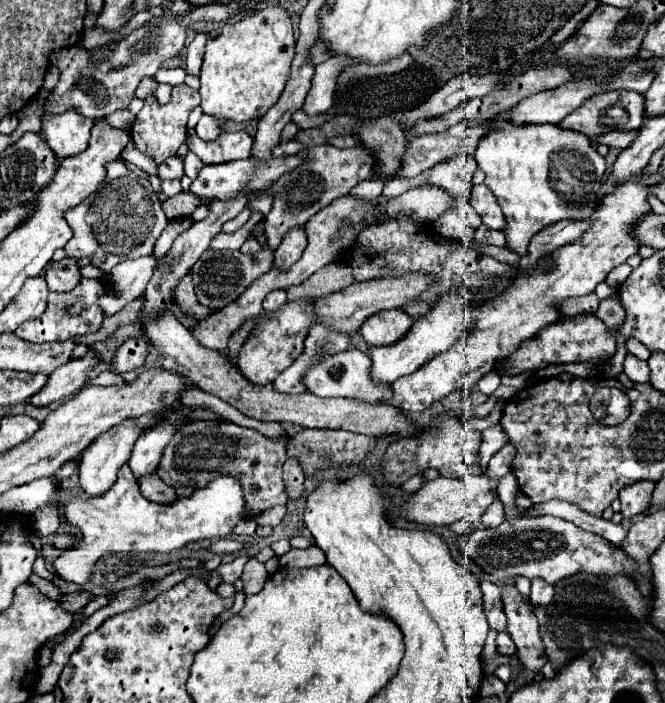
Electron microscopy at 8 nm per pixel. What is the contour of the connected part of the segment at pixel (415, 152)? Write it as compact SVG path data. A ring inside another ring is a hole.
M460 122L440 134L426 134L420 138L412 138L398 176L410 178L456 154L462 154L462 152L474 154L476 144L480 136L486 132L486 128L488 128L486 124L468 128L464 122Z

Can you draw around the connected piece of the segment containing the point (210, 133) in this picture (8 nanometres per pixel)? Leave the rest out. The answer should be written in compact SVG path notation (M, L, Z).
M204 114L204 116L200 118L200 122L196 124L196 134L198 134L202 140L214 140L214 138L218 138L220 132L222 132L222 130L220 130L220 124L214 122L214 118L210 118L208 114Z

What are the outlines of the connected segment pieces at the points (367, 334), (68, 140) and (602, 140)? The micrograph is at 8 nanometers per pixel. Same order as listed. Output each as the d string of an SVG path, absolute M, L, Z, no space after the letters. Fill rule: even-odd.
M382 310L382 314L372 314L362 322L362 336L370 346L386 346L394 340L402 338L406 330L410 328L412 318L404 314L404 310Z
M66 110L66 114L46 114L42 128L46 132L46 142L62 160L86 150L92 124L90 118L78 116L78 110Z
M634 130L632 132L606 132L606 134L596 138L596 144L606 144L610 148L620 148L622 150L622 148L628 148L632 144L634 136L636 136Z

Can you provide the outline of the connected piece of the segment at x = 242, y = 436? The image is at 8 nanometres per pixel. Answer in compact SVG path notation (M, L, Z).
M200 420L190 422L176 432L172 442L166 446L156 474L170 486L206 486L220 474L232 474L242 480L246 496L246 516L254 518L260 512L288 504L286 484L282 480L282 464L286 462L288 434L278 440L264 436L254 428L244 428L226 420Z

